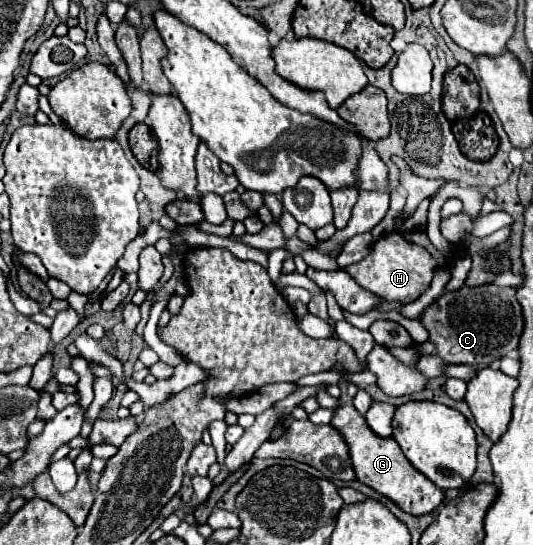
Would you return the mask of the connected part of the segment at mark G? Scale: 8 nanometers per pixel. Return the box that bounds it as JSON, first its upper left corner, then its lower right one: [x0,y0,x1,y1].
[331,380,445,516]

